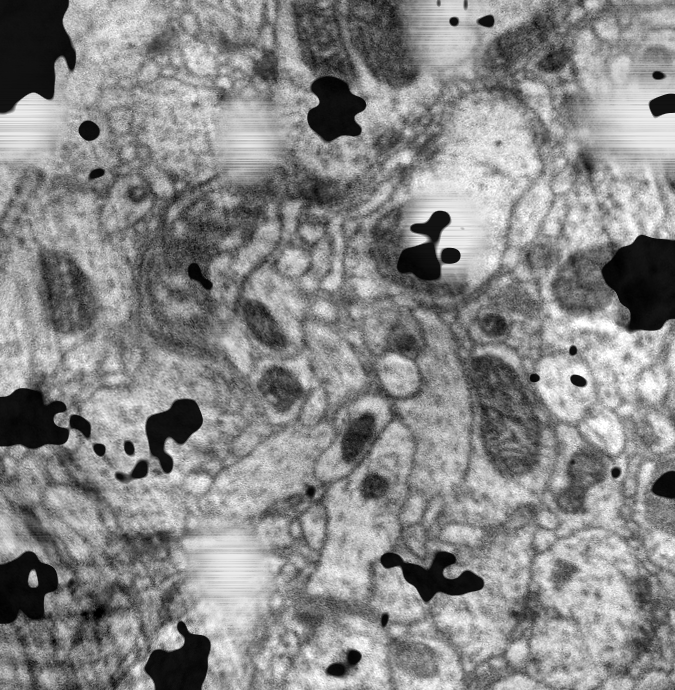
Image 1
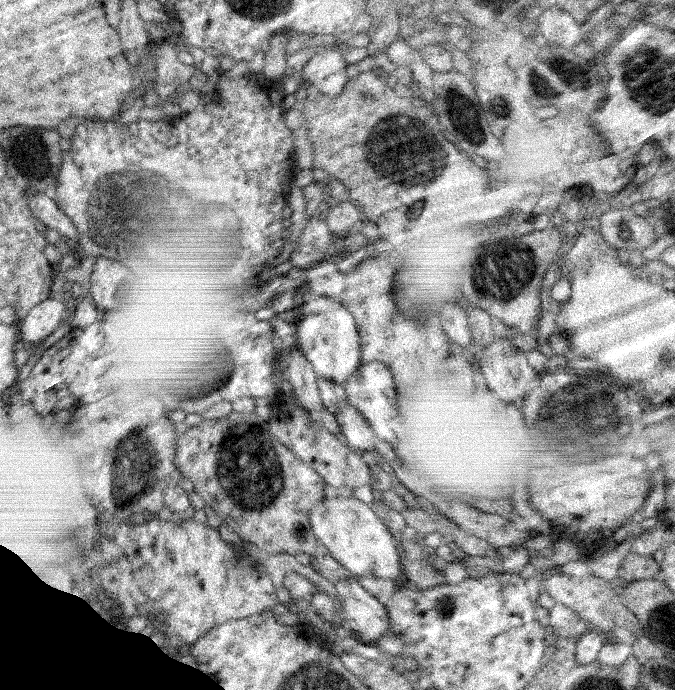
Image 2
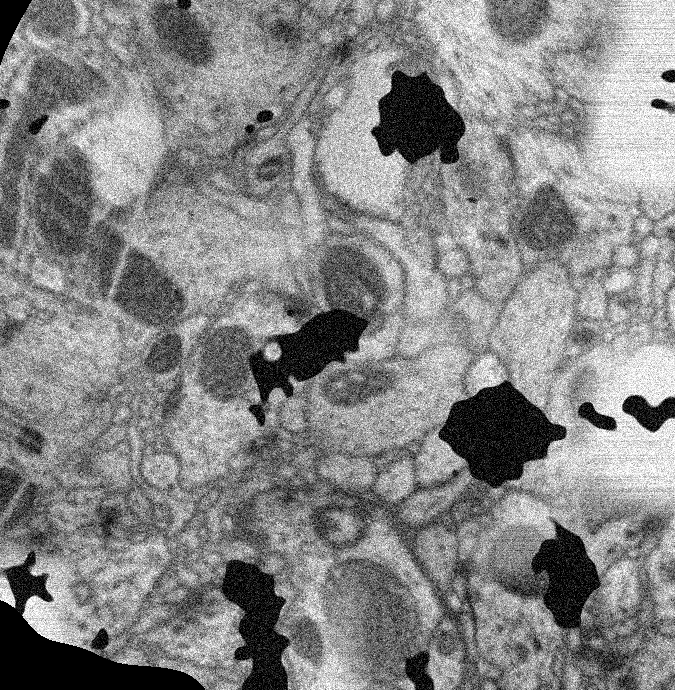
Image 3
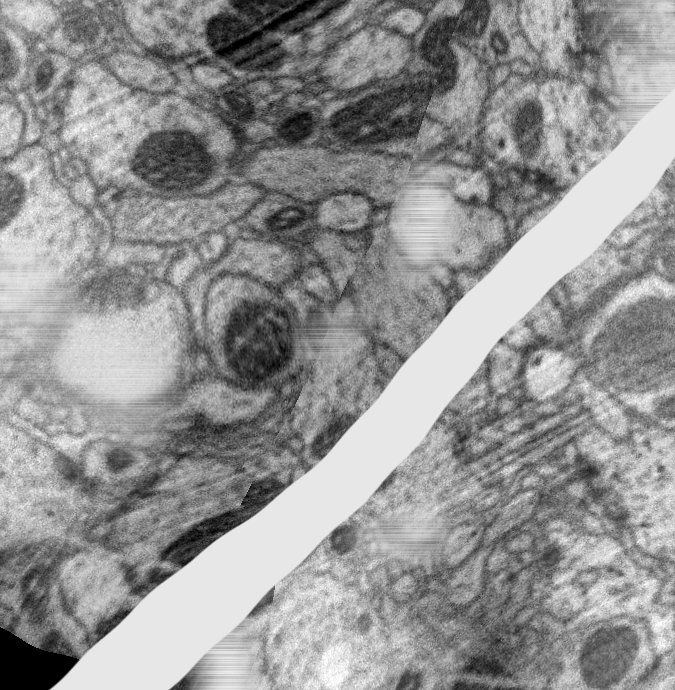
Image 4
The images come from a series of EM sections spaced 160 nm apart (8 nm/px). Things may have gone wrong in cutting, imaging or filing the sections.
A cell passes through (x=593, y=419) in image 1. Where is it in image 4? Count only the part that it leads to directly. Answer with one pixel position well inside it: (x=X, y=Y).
(x=407, y=21)

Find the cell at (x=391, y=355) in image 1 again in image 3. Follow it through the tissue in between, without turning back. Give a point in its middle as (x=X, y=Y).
(x=486, y=377)

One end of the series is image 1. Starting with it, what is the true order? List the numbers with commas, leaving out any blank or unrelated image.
1, 4, 3, 2

